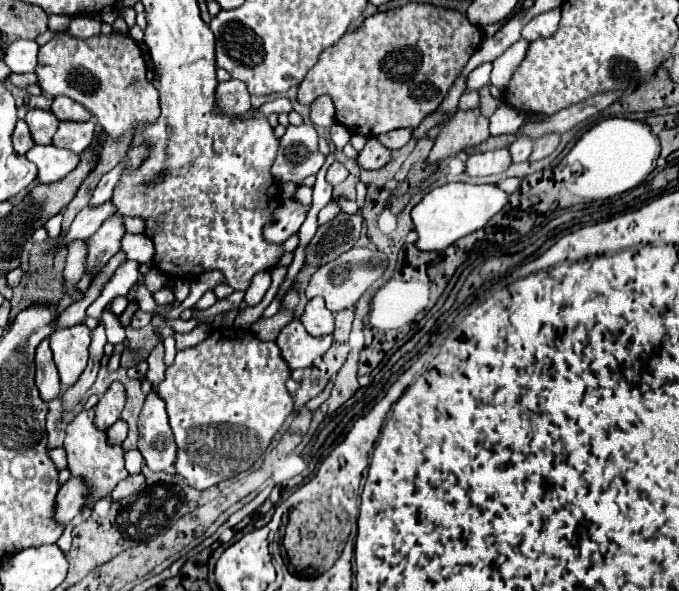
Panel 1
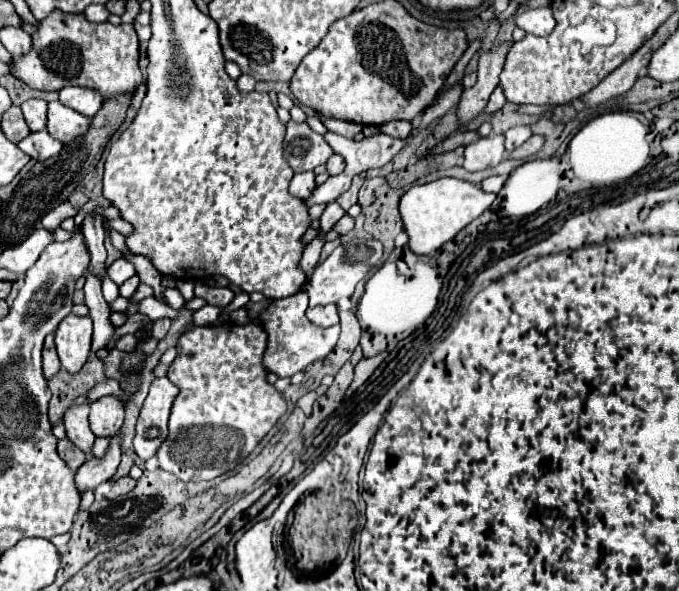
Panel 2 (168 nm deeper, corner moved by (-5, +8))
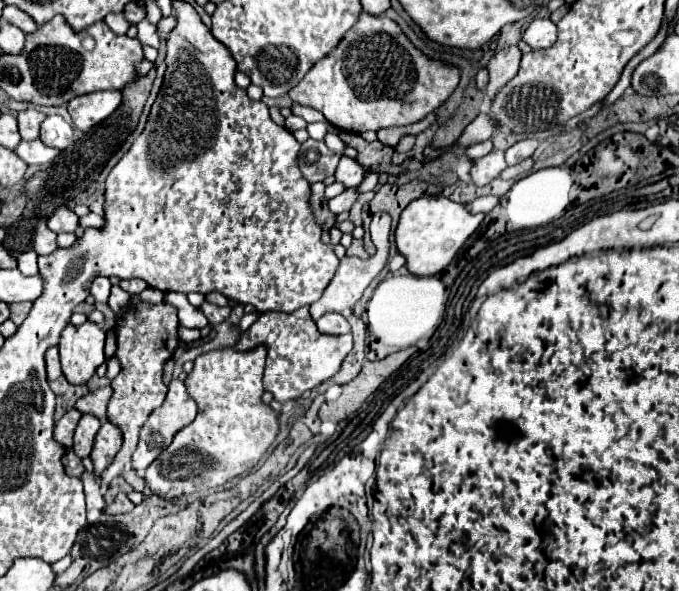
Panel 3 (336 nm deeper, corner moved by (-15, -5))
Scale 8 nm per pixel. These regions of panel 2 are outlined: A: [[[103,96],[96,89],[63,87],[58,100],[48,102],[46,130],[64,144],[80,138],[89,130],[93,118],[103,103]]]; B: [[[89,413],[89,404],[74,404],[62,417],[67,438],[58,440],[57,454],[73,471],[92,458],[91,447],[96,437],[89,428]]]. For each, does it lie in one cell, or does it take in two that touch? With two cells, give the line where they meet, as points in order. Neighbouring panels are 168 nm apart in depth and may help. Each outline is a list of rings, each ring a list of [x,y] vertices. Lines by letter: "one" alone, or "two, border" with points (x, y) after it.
A: two, border (57, 100), (74, 110), (90, 117)
B: two, border (67, 438), (78, 447), (88, 457)

